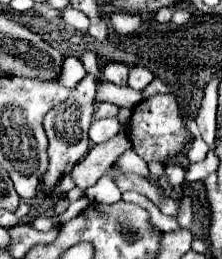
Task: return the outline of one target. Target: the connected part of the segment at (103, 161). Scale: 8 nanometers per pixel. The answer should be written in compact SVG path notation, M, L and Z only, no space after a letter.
M125 132L117 134L109 142L93 146L89 154L81 162L77 162L73 168L75 184L79 188L93 186L111 168L111 164L115 164L115 160L129 148L131 148L131 142Z

